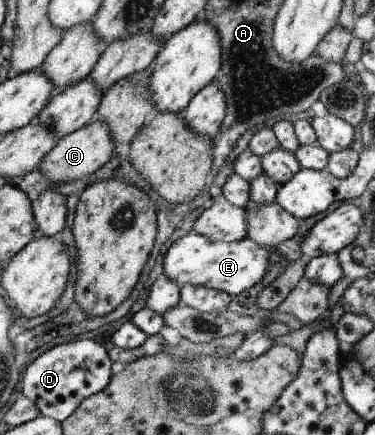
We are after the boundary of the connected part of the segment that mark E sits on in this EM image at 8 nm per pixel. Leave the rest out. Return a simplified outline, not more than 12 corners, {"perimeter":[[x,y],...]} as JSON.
{"perimeter":[[190,231],[161,269],[233,297],[261,281],[269,250]]}

